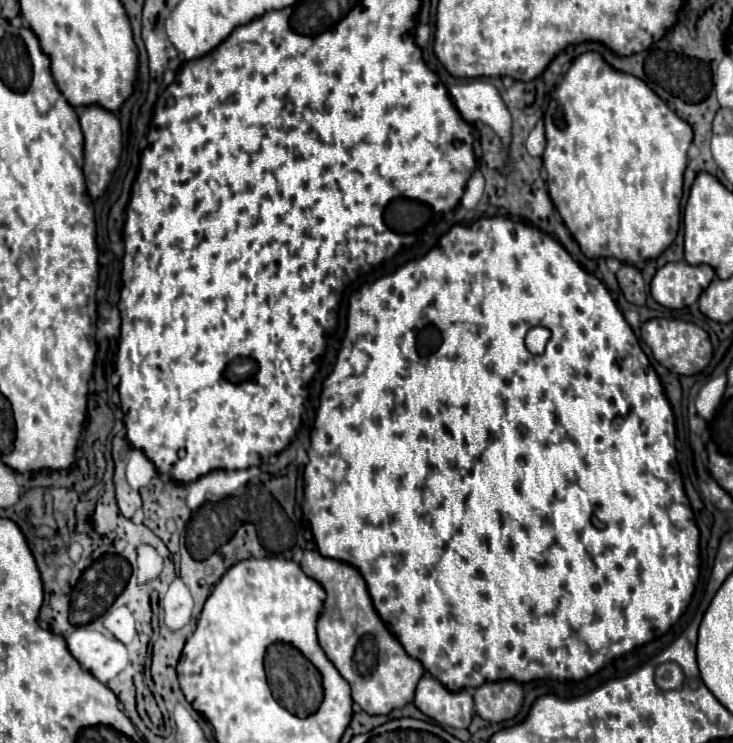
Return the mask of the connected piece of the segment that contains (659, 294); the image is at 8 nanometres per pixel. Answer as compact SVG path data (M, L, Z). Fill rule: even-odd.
M668 262L654 274L650 292L658 304L678 310L694 304L712 278L714 268L708 264L690 266L686 262Z

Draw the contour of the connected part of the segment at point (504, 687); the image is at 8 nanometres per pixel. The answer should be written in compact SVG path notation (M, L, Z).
M516 680L484 682L474 690L476 714L488 722L514 718L522 706L522 686Z

